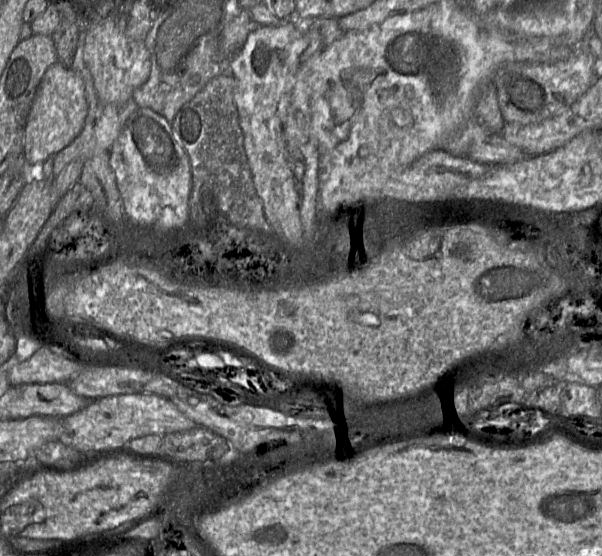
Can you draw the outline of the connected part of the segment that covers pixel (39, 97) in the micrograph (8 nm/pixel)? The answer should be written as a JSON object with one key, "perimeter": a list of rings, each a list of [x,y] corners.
{"perimeter":[[[57,61],[45,72],[33,100],[24,133],[23,155],[26,162],[36,165],[56,155],[70,145],[81,133],[87,115],[87,99],[83,79],[71,68]]]}

